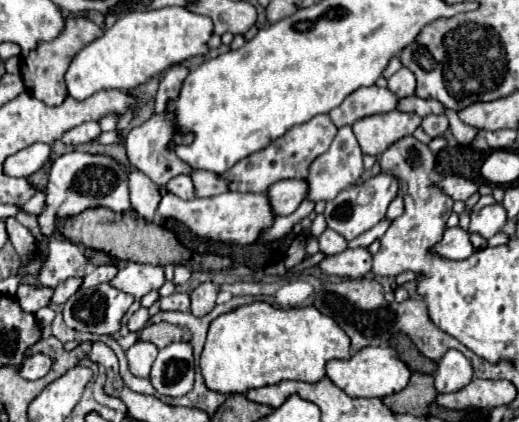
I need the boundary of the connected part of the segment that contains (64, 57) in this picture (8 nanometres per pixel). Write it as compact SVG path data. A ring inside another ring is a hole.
M84 16L66 18L64 30L60 32L58 38L54 38L50 42L40 42L34 50L30 50L28 56L22 58L20 74L22 74L26 92L32 94L34 98L42 100L48 106L60 106L64 102L64 98L68 96L68 92L64 88L64 72L68 70L68 60L72 60L72 56L76 56L76 52L80 52L80 48L84 48L92 40L100 38L102 32L104 30L100 26L96 26L92 20L88 20Z

